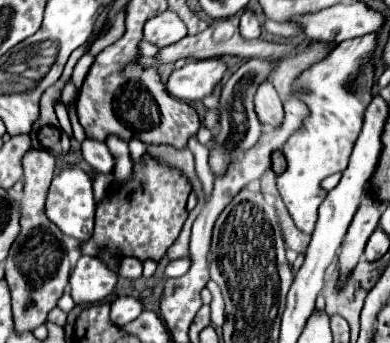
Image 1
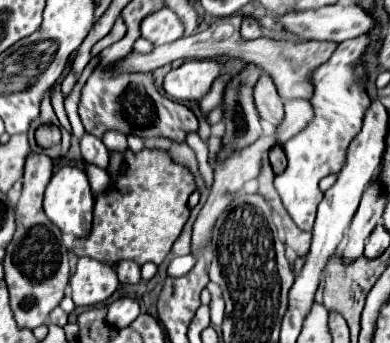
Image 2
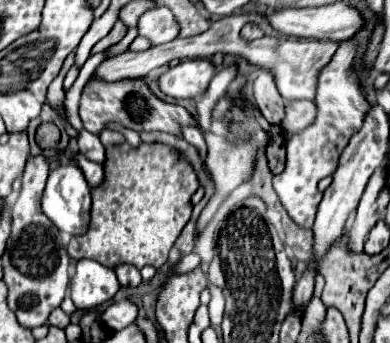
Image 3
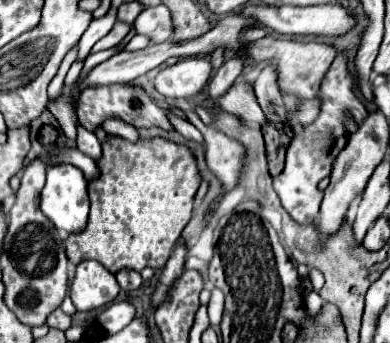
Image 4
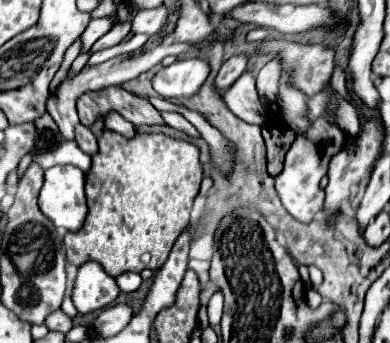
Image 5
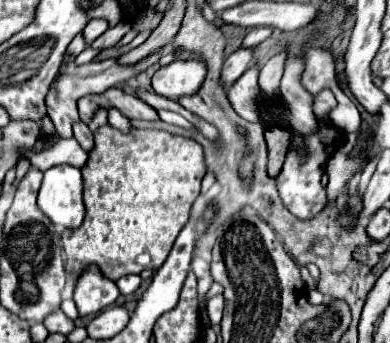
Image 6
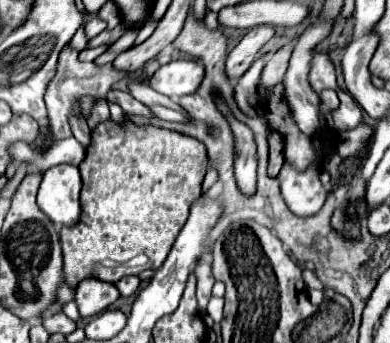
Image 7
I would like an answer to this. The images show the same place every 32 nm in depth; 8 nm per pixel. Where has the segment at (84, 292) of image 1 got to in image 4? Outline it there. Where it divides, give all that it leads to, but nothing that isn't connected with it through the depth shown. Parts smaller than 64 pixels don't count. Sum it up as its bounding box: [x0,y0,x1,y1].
[70,260,120,312]

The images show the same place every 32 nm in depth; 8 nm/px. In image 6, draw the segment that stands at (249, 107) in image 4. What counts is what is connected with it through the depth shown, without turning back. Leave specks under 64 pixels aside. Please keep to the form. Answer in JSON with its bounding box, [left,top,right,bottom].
[228,66,262,122]

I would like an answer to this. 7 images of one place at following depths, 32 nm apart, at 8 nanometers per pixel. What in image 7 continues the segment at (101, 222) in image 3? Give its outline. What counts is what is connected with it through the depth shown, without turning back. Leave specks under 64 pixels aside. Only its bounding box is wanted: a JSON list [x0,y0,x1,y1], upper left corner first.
[60,120,208,288]

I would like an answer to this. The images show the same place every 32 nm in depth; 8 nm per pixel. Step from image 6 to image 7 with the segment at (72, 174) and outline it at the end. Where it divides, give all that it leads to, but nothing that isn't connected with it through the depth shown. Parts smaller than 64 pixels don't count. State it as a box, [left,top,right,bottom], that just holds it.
[38,166,82,226]

